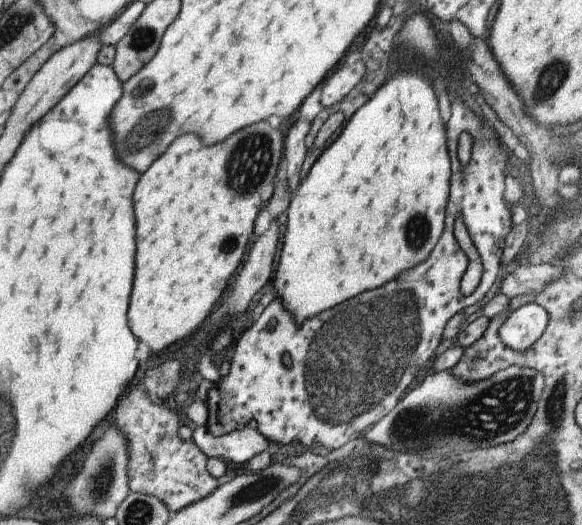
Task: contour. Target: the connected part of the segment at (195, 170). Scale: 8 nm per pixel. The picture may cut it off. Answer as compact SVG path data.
M258 122L252 124L250 128L242 128L236 134L232 134L230 138L226 138L224 142L218 142L214 146L206 146L200 136L196 134L184 134L179 136L170 146L159 156L146 172L143 172L138 178L138 186L134 192L134 212L136 212L136 244L138 244L138 254L136 254L136 276L134 276L134 290L132 290L132 298L130 298L130 310L128 310L128 322L130 328L134 332L134 336L145 342L151 352L160 352L162 348L174 344L177 340L186 338L196 332L198 328L208 319L206 316L212 315L214 304L220 300L222 292L228 286L228 280L234 276L234 272L238 270L240 258L246 258L246 248L250 247L254 236L252 228L254 228L254 220L258 216L258 212L262 208L262 196L260 192L264 188L270 188L276 182L276 171L283 156L284 134L278 129L274 130L268 122Z

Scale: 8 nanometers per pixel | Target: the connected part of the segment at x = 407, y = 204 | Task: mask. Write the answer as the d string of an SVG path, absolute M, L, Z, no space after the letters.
M398 70L395 74L391 74L388 80L385 80L384 84L371 95L370 100L363 104L349 121L343 124L340 132L329 141L318 160L310 167L306 178L301 180L299 188L291 195L291 201L286 210L288 214L283 248L272 285L278 294L277 298L282 300L284 308L290 314L294 314L294 320L298 326L302 326L306 320L316 316L320 310L338 306L340 302L354 298L360 292L378 288L390 280L397 279L402 272L422 264L430 256L444 230L450 190L450 164L450 156L448 156L448 148L446 148L446 128L444 128L444 122L442 122L442 116L438 110L438 98L436 98L432 84L424 76L410 72L405 73L404 70Z

